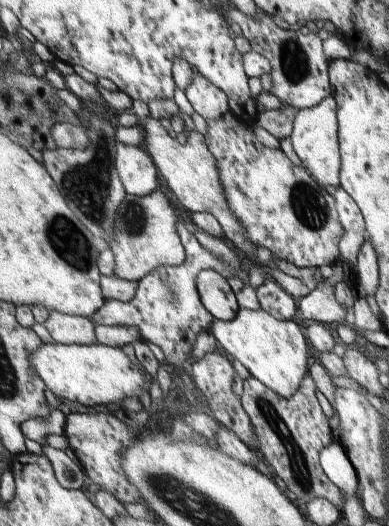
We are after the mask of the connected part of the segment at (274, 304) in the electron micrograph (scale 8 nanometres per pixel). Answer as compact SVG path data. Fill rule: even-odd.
M266 275L265 281L255 291L262 310L280 320L294 319L297 313L297 300L286 293L274 278Z

